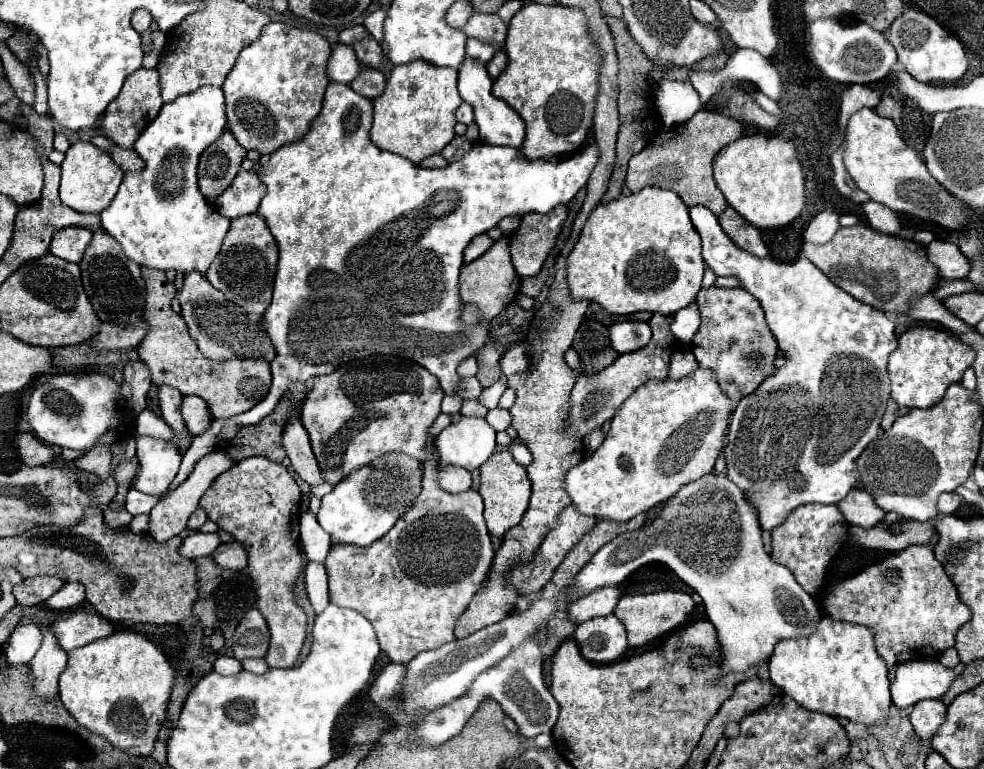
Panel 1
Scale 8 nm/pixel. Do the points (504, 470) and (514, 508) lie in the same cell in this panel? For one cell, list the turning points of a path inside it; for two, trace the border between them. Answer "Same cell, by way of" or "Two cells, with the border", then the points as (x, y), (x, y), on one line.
Same cell, by way of (509, 492)

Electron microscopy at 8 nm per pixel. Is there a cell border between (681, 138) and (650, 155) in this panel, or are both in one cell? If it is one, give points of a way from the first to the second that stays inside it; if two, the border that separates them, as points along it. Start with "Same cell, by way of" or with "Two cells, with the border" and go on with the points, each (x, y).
Same cell, by way of (668, 152)

